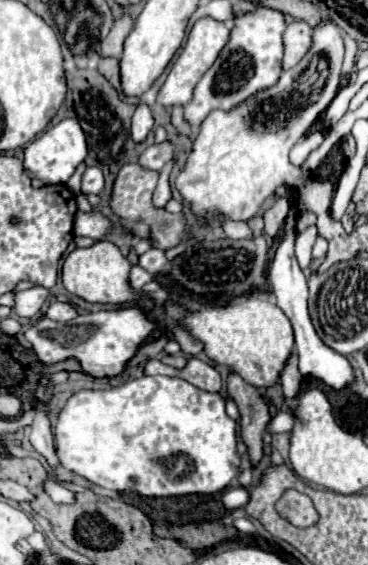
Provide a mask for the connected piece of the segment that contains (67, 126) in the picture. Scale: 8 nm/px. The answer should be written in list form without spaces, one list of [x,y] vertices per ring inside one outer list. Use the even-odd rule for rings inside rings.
[[[64,118],[56,126],[48,128],[36,140],[32,140],[24,150],[24,170],[30,178],[40,178],[44,184],[66,184],[74,174],[76,166],[86,158],[86,136],[74,118]]]

